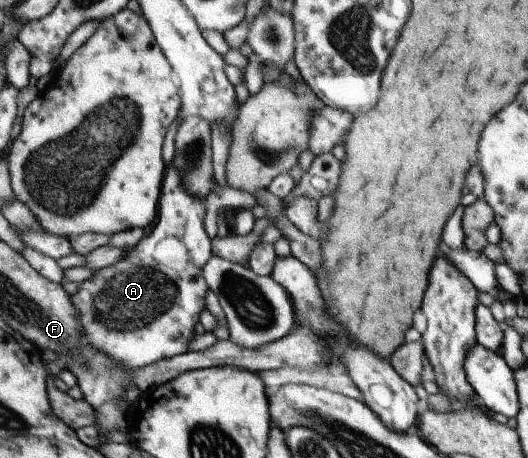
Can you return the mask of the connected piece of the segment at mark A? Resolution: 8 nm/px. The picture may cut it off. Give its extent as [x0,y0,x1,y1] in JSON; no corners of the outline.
[70,162,214,371]

